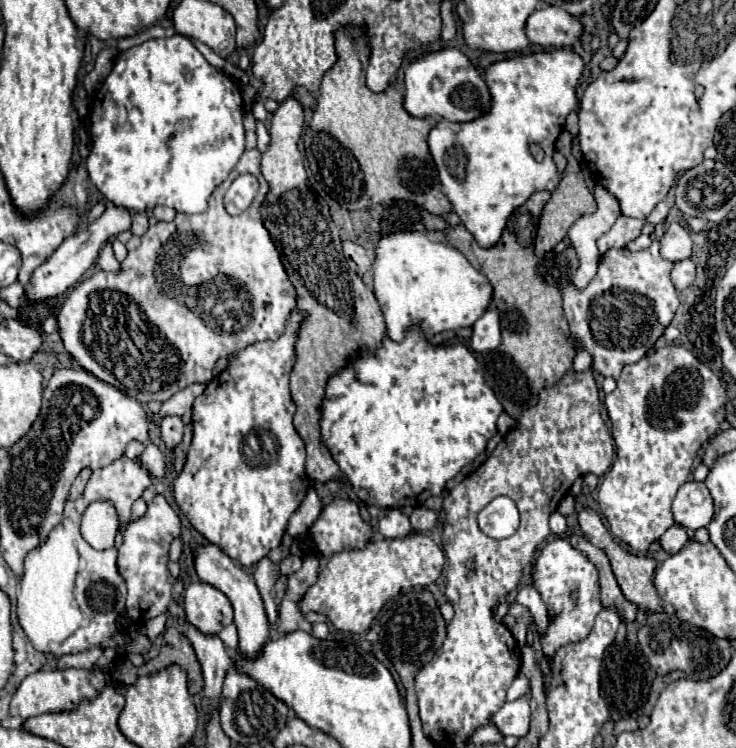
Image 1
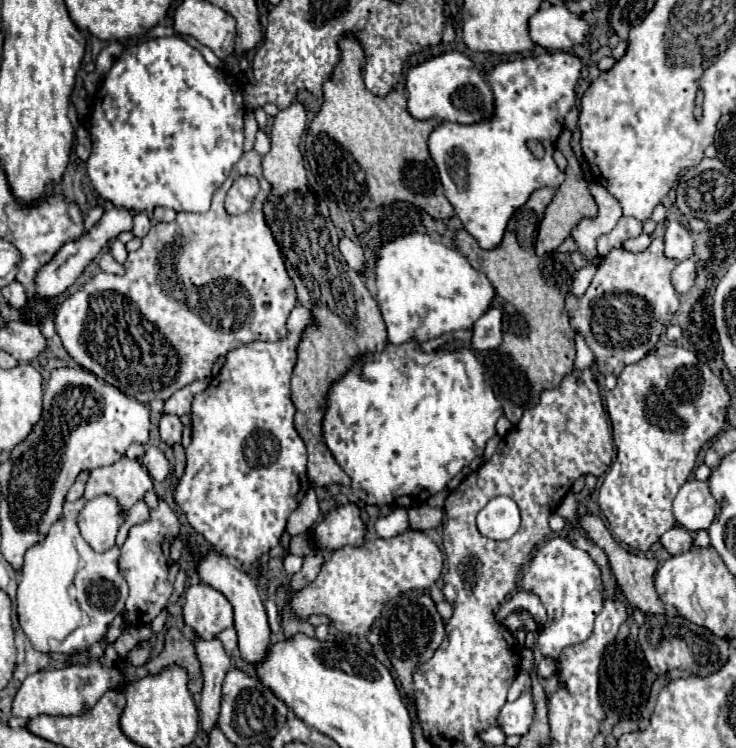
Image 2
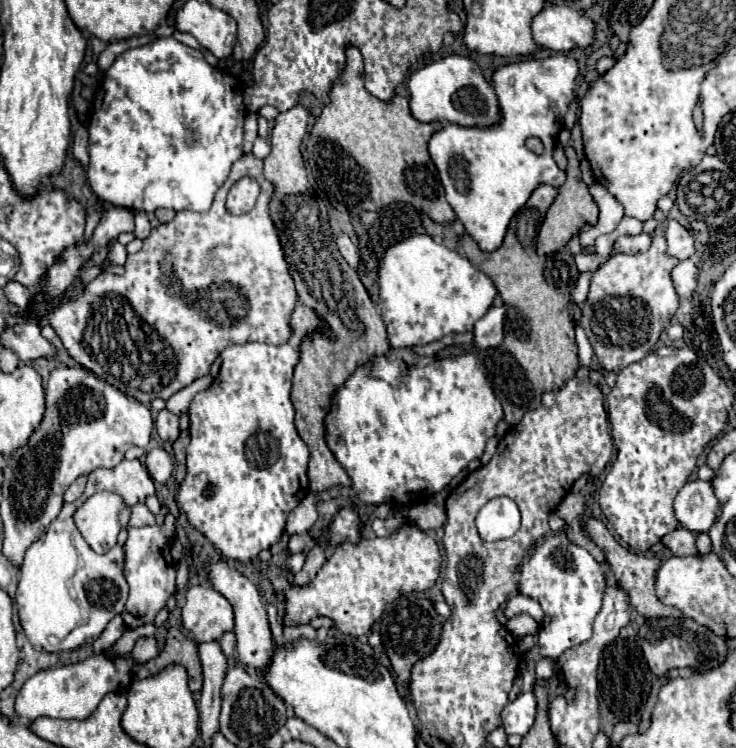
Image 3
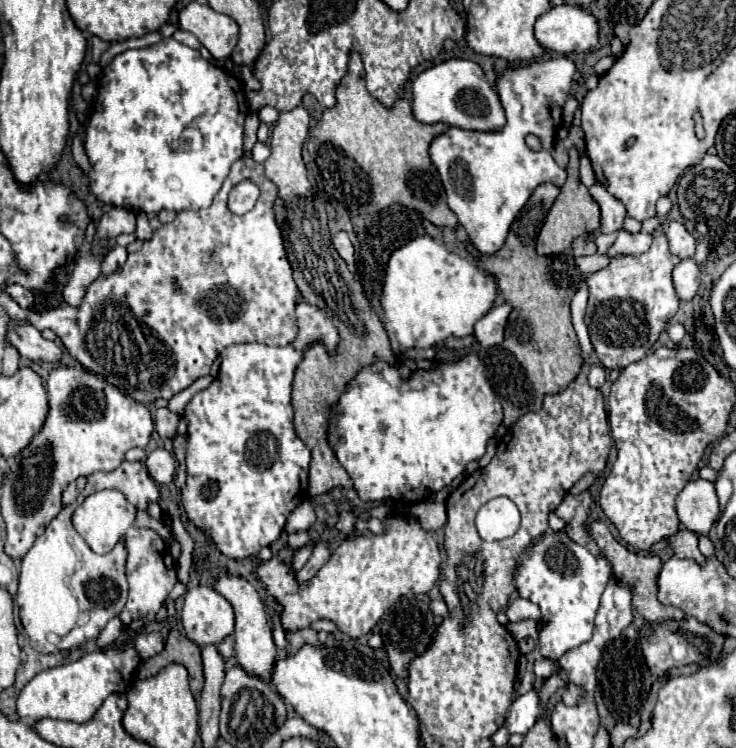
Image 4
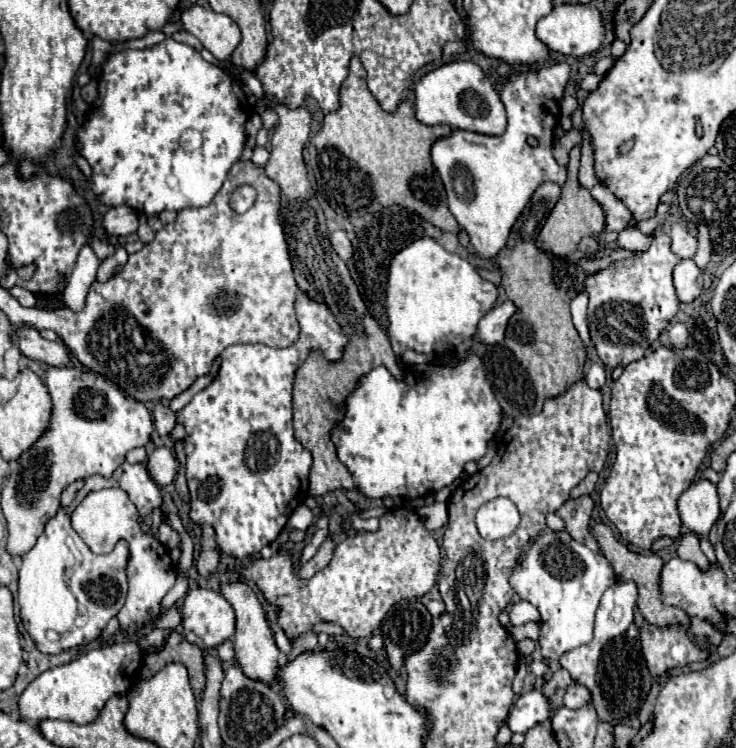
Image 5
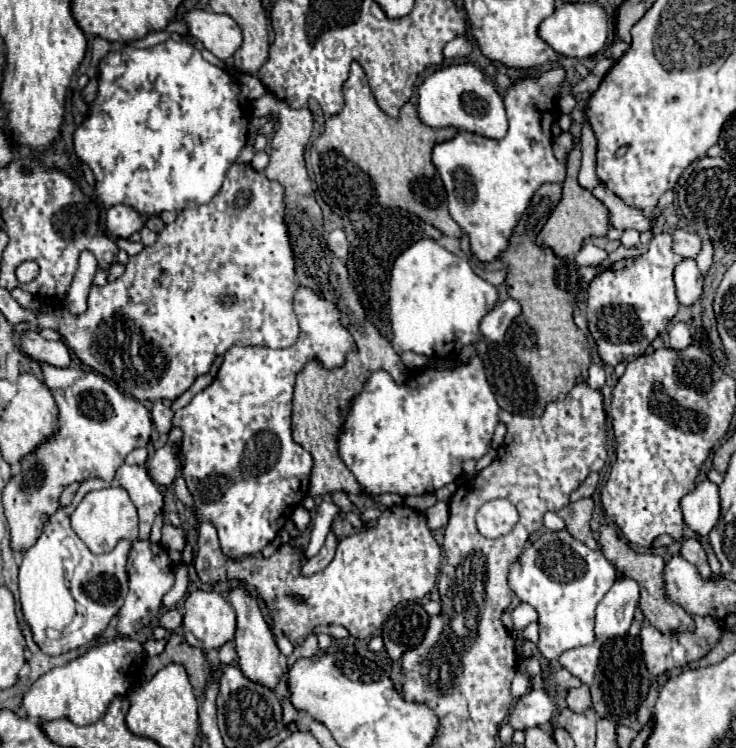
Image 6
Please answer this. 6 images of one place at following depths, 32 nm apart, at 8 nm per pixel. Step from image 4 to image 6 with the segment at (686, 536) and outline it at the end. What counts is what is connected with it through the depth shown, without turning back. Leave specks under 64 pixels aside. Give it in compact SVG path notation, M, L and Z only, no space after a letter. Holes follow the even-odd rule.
M684 538L684 540L682 540L680 556L686 558L688 562L692 562L704 578L710 578L708 558L706 558L706 554L704 554L704 550L702 550L702 546L700 546L700 542L698 542L696 538Z

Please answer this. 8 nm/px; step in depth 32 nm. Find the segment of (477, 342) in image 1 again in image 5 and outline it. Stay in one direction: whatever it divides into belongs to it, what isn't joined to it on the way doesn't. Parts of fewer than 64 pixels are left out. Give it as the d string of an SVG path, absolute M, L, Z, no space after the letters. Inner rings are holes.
M508 300L500 306L494 306L476 326L476 336L480 338L480 342L482 344L500 344L504 340L508 320L514 312L516 312L516 306Z

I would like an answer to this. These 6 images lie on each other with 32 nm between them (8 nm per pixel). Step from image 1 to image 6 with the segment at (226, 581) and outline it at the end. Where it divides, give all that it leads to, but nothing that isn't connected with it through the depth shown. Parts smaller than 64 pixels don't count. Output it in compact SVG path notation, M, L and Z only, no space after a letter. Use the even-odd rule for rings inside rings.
M244 586L232 588L226 592L228 602L232 604L232 608L236 610L236 636L234 636L234 644L236 644L236 652L238 652L238 664L240 670L244 672L246 678L266 686L266 688L274 688L282 674L284 674L284 664L282 664L282 654L274 642L274 634L270 630L270 626L266 624L262 610L258 606L256 596L252 596Z

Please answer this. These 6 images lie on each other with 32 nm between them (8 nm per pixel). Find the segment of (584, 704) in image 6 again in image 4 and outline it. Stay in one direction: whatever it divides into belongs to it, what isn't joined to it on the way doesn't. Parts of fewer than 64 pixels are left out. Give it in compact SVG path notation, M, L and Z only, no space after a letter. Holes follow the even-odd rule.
M568 684L568 688L566 688L562 700L564 700L564 704L574 706L574 704L578 704L578 700L582 698L582 694L584 694L582 688L578 688L578 686L574 686L574 684Z

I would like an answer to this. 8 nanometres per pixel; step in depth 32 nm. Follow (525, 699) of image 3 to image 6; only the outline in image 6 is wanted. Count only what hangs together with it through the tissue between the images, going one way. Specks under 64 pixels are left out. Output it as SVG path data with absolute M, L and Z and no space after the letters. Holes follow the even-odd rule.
M542 688L530 690L528 694L520 696L514 710L510 712L510 726L514 730L526 730L532 726L544 726L556 714L556 700L548 696Z

